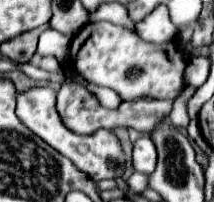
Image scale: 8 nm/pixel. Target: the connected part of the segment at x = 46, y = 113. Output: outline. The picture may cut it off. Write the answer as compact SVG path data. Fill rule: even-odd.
M44 85L44 87L30 87L26 91L20 91L16 95L16 115L32 133L36 133L58 153L68 157L78 169L82 169L86 175L90 175L92 181L114 179L118 173L122 173L124 153L122 153L118 137L110 129L98 129L96 133L80 135L80 133L74 133L68 127L64 127L58 111L56 111L56 91L52 87Z

